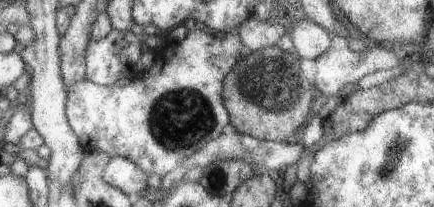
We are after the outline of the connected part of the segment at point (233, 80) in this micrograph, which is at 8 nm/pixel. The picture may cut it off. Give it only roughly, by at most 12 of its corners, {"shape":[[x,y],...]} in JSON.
{"shape":[[244,51],[222,79],[228,128],[282,142],[317,98],[298,57]]}

